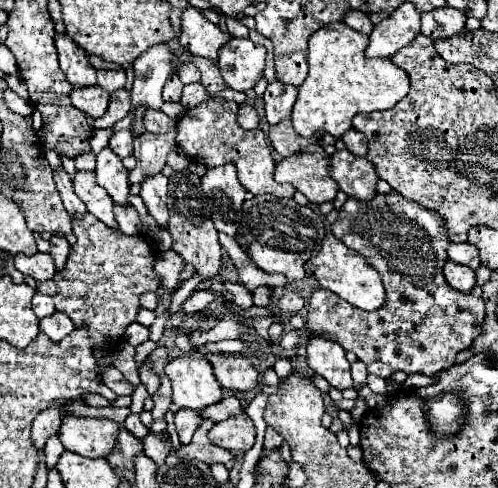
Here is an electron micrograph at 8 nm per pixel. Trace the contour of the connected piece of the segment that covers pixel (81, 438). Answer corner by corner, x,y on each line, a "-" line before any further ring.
65,415
59,429
59,439
67,451
83,457
103,457
117,443
119,425
107,419

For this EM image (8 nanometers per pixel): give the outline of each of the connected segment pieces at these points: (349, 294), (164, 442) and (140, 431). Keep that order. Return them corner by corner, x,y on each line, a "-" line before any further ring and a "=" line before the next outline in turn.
333,235
325,237
319,255
307,263
307,269
315,275
315,279
319,281
319,285
323,289
333,291
335,295
339,295
341,299
345,299
347,303
351,303
363,311
377,311
385,305
385,289
383,289
379,273
373,267
369,267
367,261
359,253
355,253
353,249
343,245
=
149,433
143,439
143,451
147,457
151,457
157,465
163,465
165,457
171,451
171,441
167,433
=
129,415
127,417
127,421
123,423
125,427
127,427
127,431
129,433
133,433
137,439
143,439
147,433
149,433
149,429
139,421
139,415

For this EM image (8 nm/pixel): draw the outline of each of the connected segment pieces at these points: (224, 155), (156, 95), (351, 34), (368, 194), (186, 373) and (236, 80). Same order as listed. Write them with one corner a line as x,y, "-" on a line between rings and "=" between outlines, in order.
211,99
203,101
197,107
191,107
185,111
185,115
179,119
179,133
177,133
177,145
197,163
203,163
205,167
217,167
223,163
235,163
237,177
241,185
253,193
253,195
265,195
271,193
275,197
293,197
295,187
293,185
281,185
273,179
275,161
271,157
269,143
265,139
265,133
261,129
245,131
237,123
237,109
239,105
233,101
221,101
=
165,43
153,45
147,53
141,53
135,63
135,81
131,89
131,109
147,107
161,109
161,89
167,77
173,73
173,53
=
331,23
315,31
309,37
307,63
309,73
299,87
297,101
293,105
293,129
301,137
311,137
323,129
335,137
341,137
351,129
351,119
357,113
385,111
395,107
409,93
409,77
391,59
369,59
365,47
369,37
347,27
345,23
=
347,149
337,151
329,163
329,175
339,183
341,191
359,201
369,201
377,195
375,167
365,159
349,153
=
179,355
167,363
165,373
173,387
173,403
181,409
201,411
223,399
221,385
205,357
=
231,39
221,51
219,61
221,77
233,91
247,93
261,79
265,69
265,47
255,45
251,39

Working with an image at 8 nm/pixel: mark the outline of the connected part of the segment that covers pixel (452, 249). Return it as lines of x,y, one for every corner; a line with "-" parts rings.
449,243
447,257
449,257
449,261
459,263
459,265
467,265
473,271
481,265
479,251
475,249
475,245
469,245
469,243

